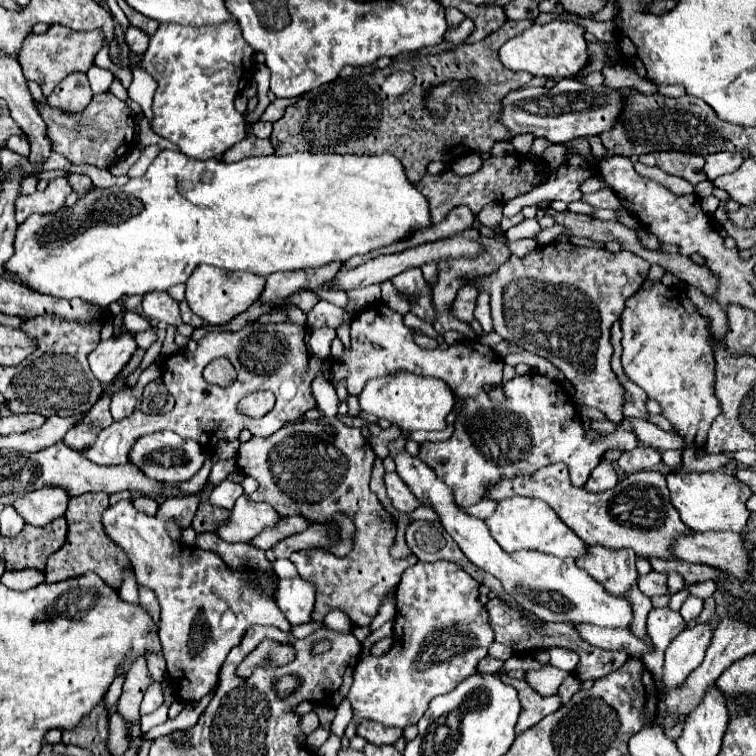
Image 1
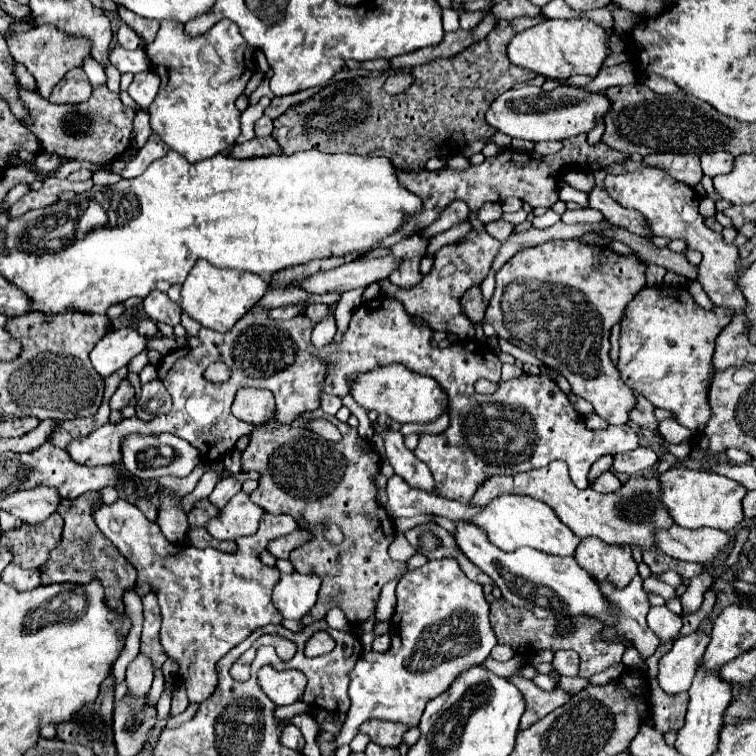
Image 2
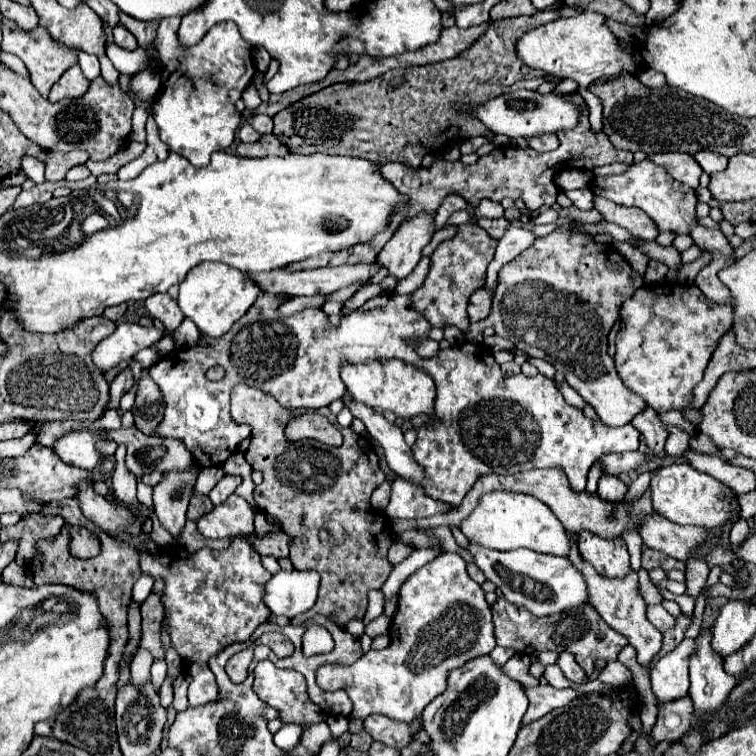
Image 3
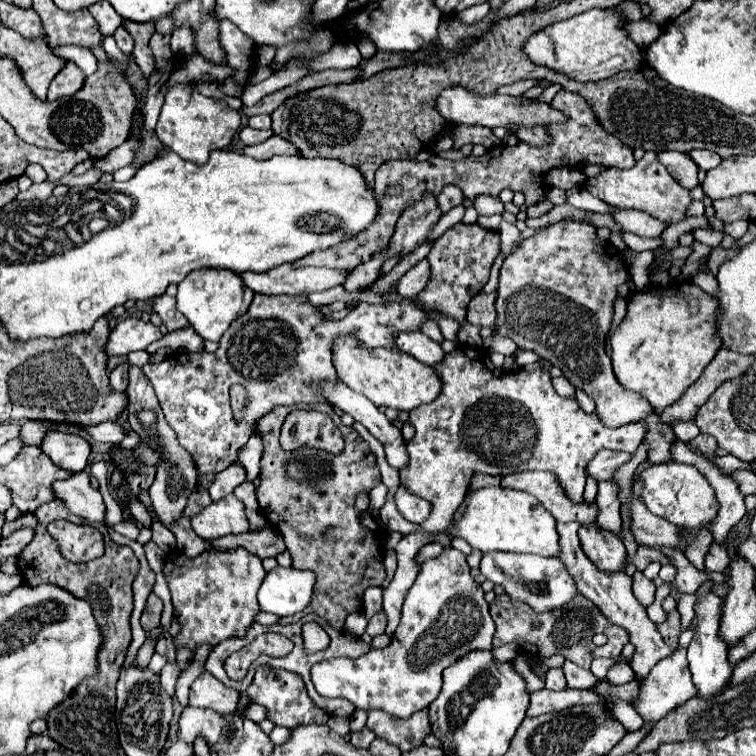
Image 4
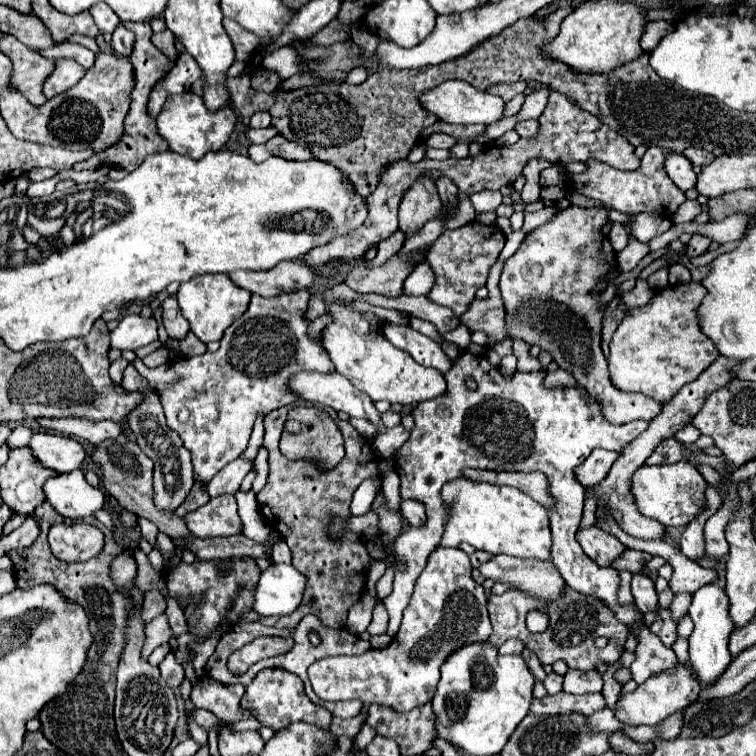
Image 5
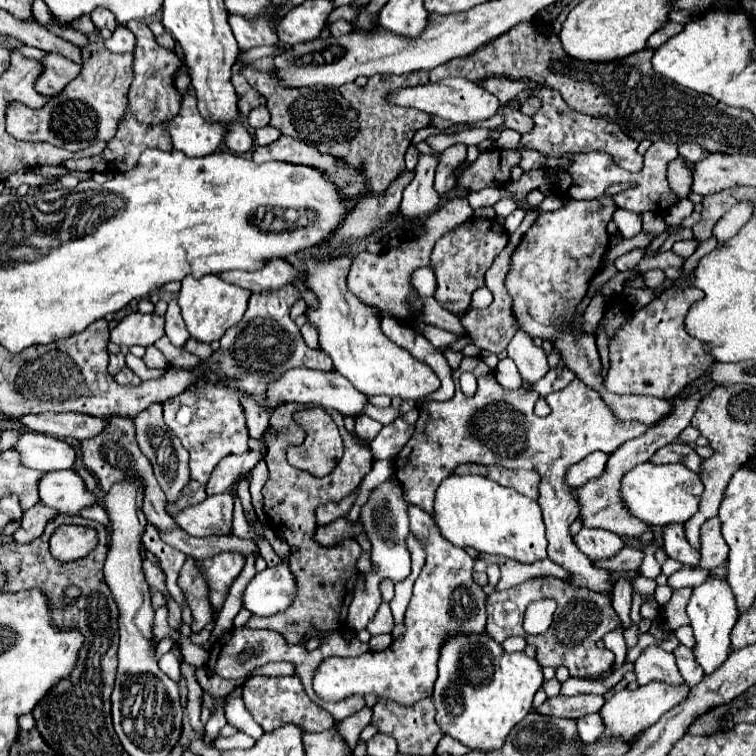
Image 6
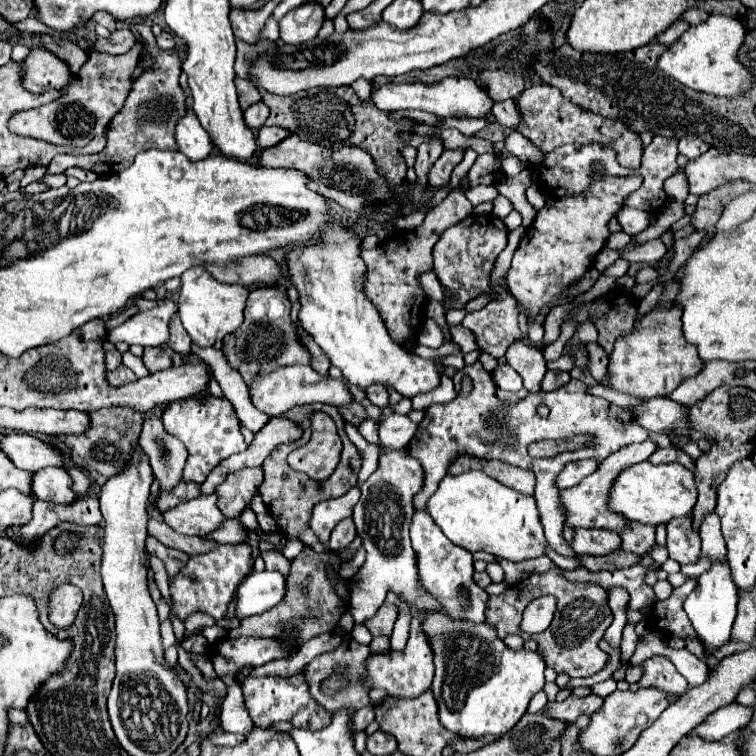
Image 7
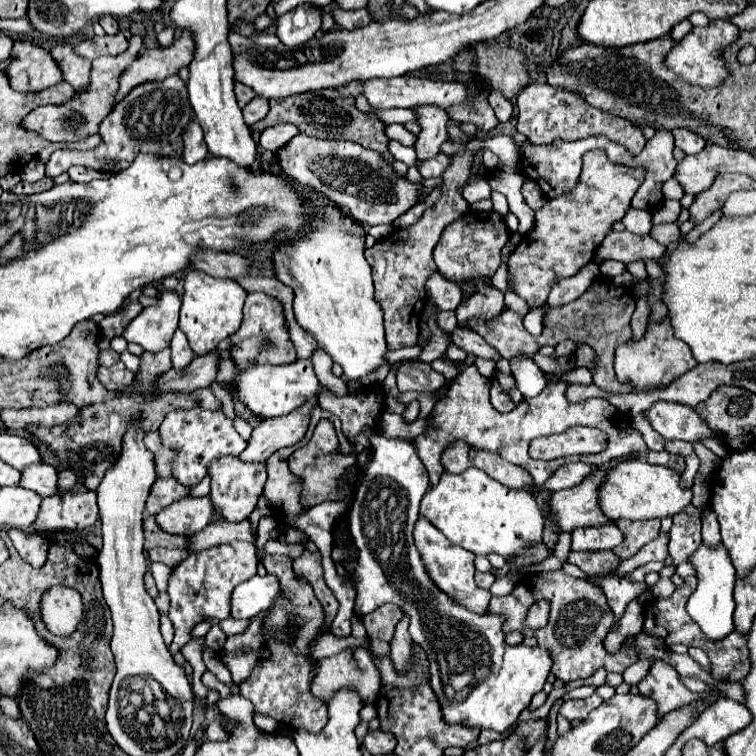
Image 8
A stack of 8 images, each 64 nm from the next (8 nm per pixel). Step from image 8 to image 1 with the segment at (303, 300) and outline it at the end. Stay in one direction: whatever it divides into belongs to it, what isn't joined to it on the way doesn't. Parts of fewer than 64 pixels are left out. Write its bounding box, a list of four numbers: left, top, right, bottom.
[358,372,456,432]

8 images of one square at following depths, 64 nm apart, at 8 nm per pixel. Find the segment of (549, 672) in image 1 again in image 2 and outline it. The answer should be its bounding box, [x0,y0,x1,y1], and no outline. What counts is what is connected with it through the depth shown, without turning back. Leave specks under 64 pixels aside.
[532,674,558,692]

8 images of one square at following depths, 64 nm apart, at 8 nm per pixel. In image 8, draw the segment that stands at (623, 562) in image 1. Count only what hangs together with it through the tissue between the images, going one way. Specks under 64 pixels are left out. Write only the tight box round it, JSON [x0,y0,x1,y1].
[572,524,622,552]

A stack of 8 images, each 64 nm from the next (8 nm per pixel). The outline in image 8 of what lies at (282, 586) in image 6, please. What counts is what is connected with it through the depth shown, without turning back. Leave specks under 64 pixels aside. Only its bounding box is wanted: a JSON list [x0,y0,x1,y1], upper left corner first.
[232,574,280,620]

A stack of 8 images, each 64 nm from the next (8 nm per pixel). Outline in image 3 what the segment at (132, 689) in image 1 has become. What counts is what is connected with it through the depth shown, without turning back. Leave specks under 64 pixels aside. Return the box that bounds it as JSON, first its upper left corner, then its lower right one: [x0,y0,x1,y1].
[130,648,154,688]

